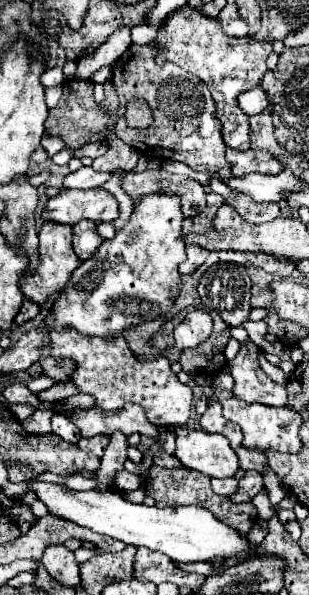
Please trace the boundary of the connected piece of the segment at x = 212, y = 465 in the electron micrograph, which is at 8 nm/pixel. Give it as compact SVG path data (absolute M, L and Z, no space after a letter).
M188 426L170 428L176 434L176 458L188 470L198 470L212 478L230 478L238 470L238 456L220 434L194 430Z

